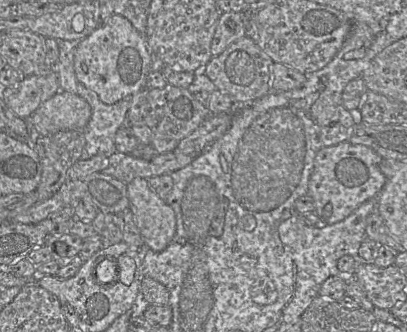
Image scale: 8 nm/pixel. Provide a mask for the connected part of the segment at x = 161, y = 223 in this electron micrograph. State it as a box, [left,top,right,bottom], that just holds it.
[127,178,176,251]

